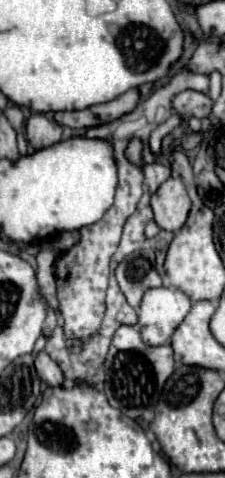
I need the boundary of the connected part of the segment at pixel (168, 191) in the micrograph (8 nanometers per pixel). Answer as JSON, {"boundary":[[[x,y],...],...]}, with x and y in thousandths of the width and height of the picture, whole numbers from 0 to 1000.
{"boundary":[[[800,368],[747,372],[693,406],[676,406],[684,464],[747,485],[791,485],[844,444],[844,414]]]}

